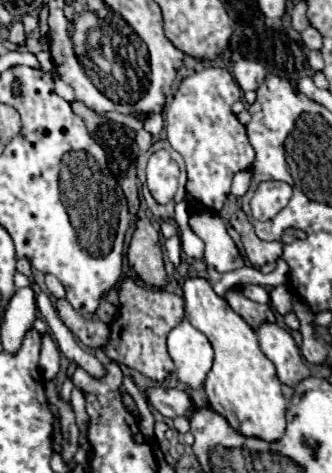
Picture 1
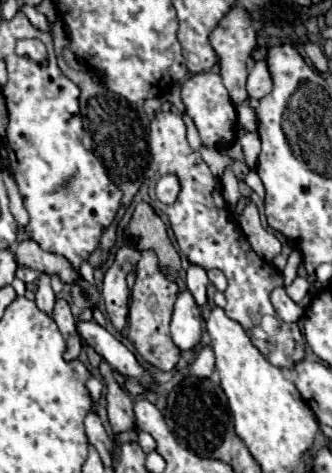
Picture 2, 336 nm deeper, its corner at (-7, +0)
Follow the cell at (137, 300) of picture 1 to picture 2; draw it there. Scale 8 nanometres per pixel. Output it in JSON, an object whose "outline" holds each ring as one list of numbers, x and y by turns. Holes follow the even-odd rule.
{"outline":[[137,250,137,252,147,252,147,254,143,254,145,260,135,260,135,286,131,290,131,302,129,302,127,338,131,340,131,344,135,346,135,350,141,354,145,362,167,372,175,368,181,356,181,350,173,344,169,336,171,312,173,312,173,304,179,290,177,290,177,284,173,280,167,280,167,276,161,272,157,254,153,250]]}

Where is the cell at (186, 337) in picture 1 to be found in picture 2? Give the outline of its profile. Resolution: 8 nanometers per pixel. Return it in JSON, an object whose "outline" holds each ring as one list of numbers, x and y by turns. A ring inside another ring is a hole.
{"outline":[[179,292,173,320,171,320,171,338,179,350,193,350,201,342,201,310,195,304,191,292]]}

